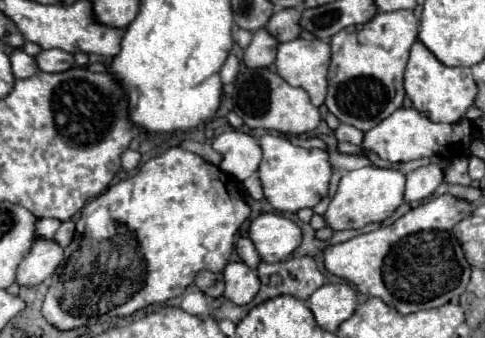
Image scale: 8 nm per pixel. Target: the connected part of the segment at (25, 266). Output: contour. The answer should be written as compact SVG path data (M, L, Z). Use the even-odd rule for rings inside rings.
M35 240L17 268L19 286L37 286L49 278L63 260L63 248L55 240Z

